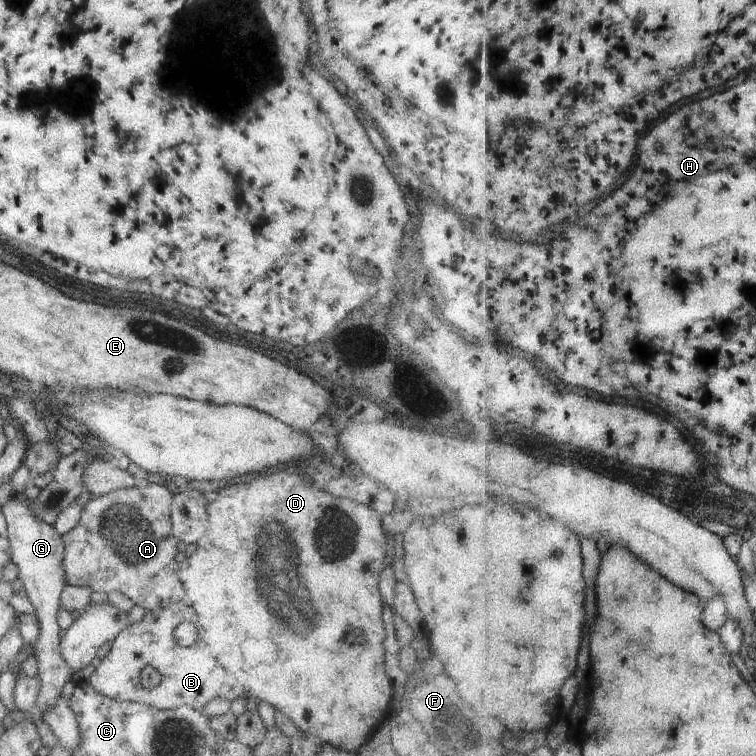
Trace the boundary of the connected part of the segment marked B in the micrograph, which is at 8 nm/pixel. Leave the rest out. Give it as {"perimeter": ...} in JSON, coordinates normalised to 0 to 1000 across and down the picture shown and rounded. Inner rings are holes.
{"perimeter":[[[245,795],[230,798],[217,806],[201,810],[193,808],[193,813],[188,820],[164,831],[164,833],[151,844],[146,862],[132,873],[132,881],[122,889],[122,894],[116,897],[115,902],[127,915],[132,915],[132,918],[143,921],[143,923],[153,926],[153,929],[169,927],[188,930],[217,940],[235,938],[241,934],[251,934],[251,937],[266,942],[270,934],[284,923],[299,925],[306,929],[315,923],[324,923],[327,921],[325,910],[315,902],[310,892],[299,889],[286,874],[286,870],[283,870],[280,865],[276,865],[267,847],[266,837],[265,845],[250,857],[242,857],[233,851],[229,836],[239,823],[257,825],[265,837],[262,815],[259,815],[259,810],[257,810]],[[193,881],[201,881],[201,884],[206,885],[212,890],[212,894],[214,894],[212,905],[201,910],[201,913],[190,910],[187,905],[185,893],[188,884],[193,884]]]}

